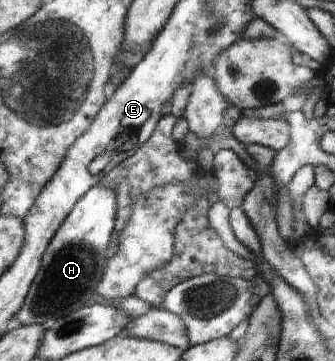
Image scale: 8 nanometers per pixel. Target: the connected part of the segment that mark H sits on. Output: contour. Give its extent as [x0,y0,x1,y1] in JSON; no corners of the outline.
[16,184,118,327]

